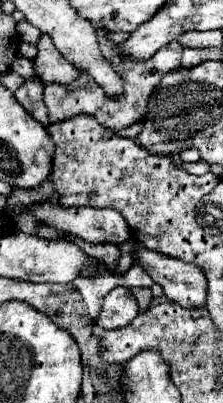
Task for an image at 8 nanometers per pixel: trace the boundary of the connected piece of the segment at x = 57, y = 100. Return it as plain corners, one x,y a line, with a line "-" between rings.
97,30
97,38
101,44
101,52
107,56
107,60
111,62
111,66
123,76
125,80
125,94
121,94
119,98
107,98
103,88
99,84
95,84
91,80
91,76
87,76
85,72
81,72
81,76
69,84
69,86
59,86
59,84
47,84
45,86
45,104
49,110
49,122
63,122
71,116
77,114
89,114
93,116
101,126
119,132
139,120
143,120
145,110
147,110
147,100
155,88
155,84
171,70
181,68
181,52
183,46
179,42
171,42
167,46
163,46
151,60
145,62
135,62
135,60
121,60
119,56
119,44
113,44
107,40
107,32
105,30

